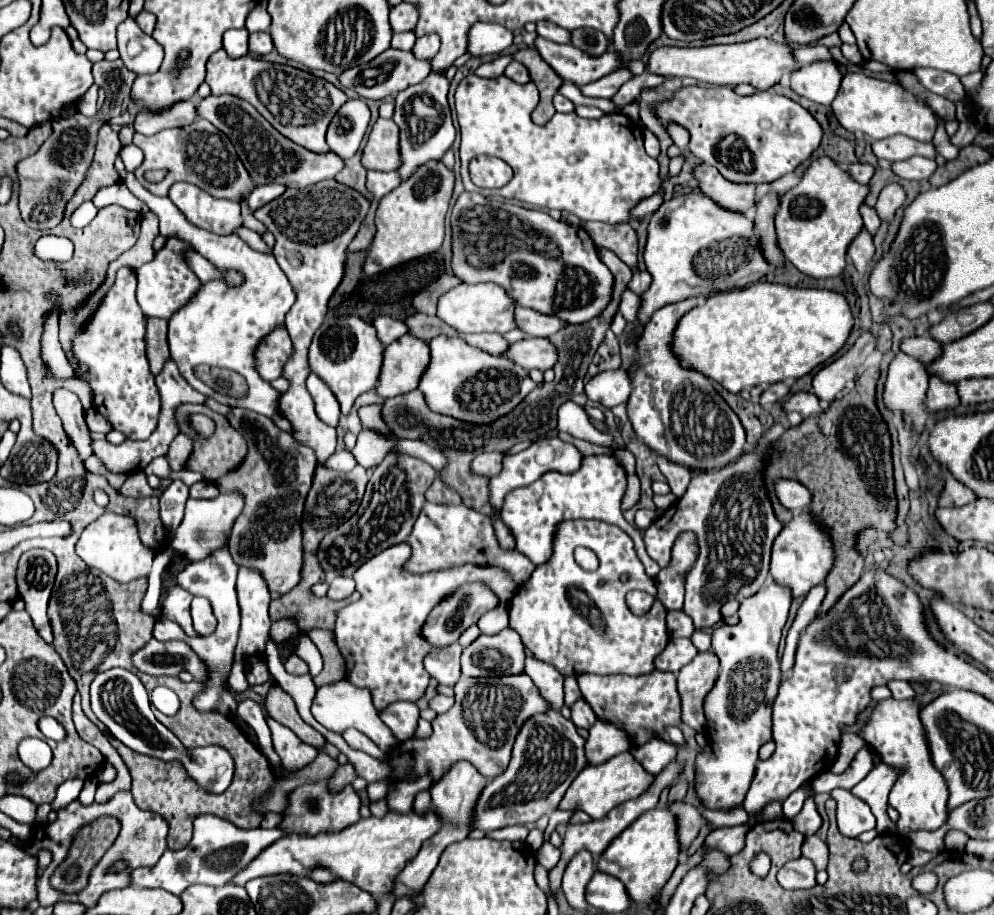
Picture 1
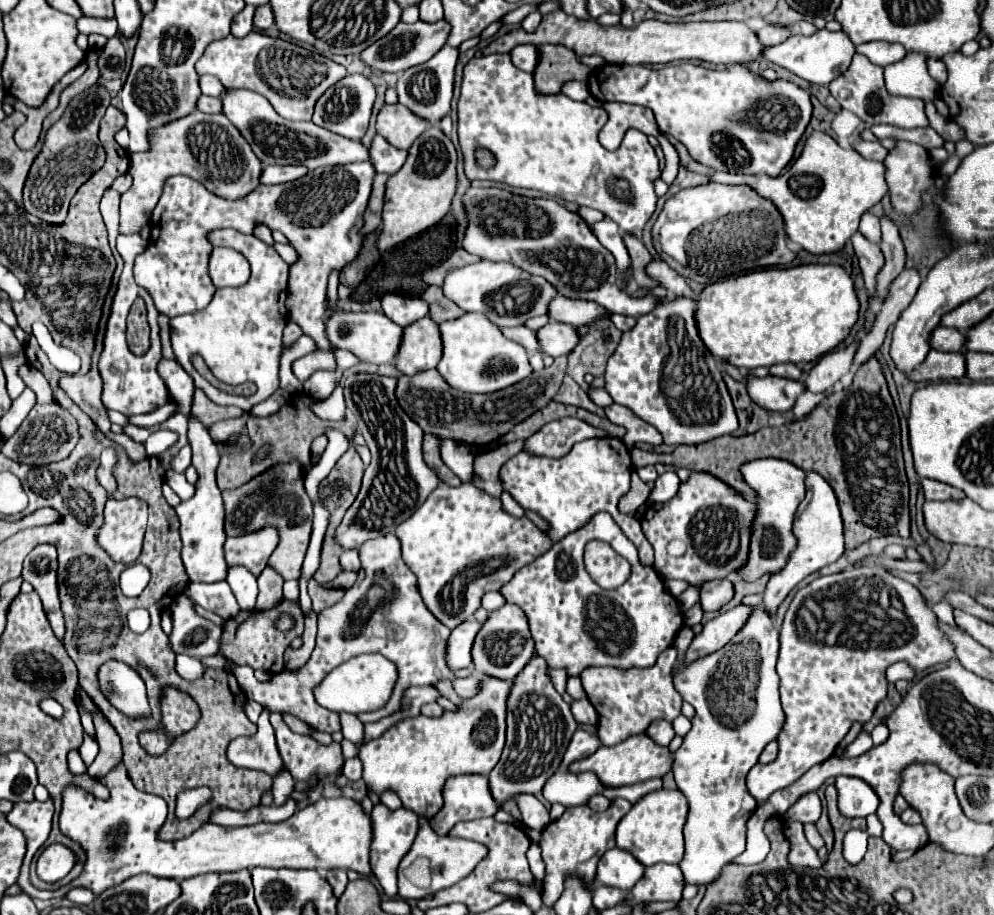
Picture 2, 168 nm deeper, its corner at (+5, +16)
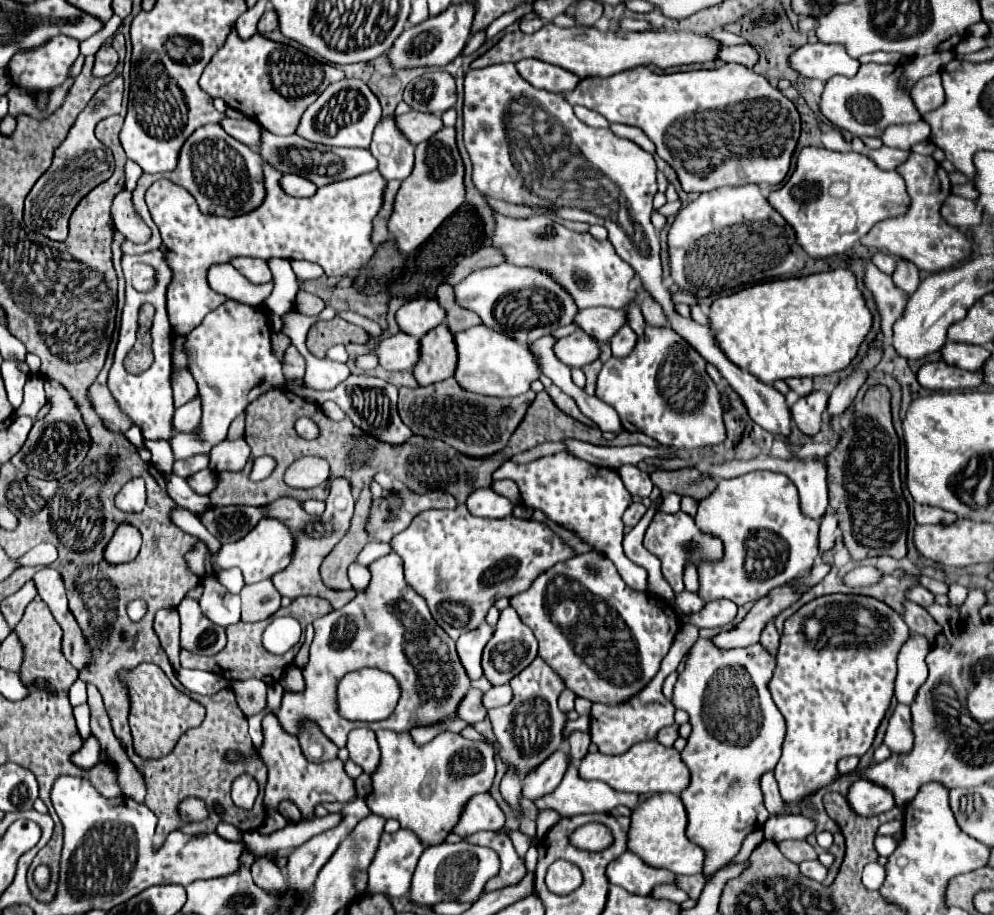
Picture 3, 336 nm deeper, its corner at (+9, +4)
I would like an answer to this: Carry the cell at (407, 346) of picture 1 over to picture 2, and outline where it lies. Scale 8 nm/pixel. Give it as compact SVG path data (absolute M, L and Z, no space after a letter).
M430 316L404 328L404 340L396 360L396 368L402 374L414 376L422 370L436 368L440 358L442 358L442 336L438 324Z

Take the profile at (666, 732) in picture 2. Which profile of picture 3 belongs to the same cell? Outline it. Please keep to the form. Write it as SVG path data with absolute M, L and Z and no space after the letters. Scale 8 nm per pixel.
M678 724L674 726L668 726L668 728L662 728L656 736L656 740L662 744L662 746L672 746L674 740L678 738Z

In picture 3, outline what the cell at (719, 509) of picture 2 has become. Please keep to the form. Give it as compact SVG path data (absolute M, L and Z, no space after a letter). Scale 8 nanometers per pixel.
M676 512L676 514L656 514L644 534L644 546L648 552L652 552L656 558L660 558L662 562L662 574L664 578L670 582L674 592L684 590L684 568L688 562L700 564L702 560L706 562L716 562L720 560L722 554L722 540L718 540L716 536L710 536L710 532L702 532L698 528L698 524L694 522L694 518L686 512Z

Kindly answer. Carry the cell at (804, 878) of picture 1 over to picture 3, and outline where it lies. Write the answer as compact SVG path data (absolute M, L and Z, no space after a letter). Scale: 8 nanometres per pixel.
M812 860L812 862L802 862L800 864L800 872L806 876L806 878L812 878L816 882L822 882L826 878L826 868L818 862L818 860Z

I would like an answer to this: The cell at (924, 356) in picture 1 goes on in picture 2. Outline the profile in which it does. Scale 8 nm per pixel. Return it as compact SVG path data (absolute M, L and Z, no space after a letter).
M938 326L930 336L930 346L942 352L962 352L964 344L966 344L966 336L946 326Z

